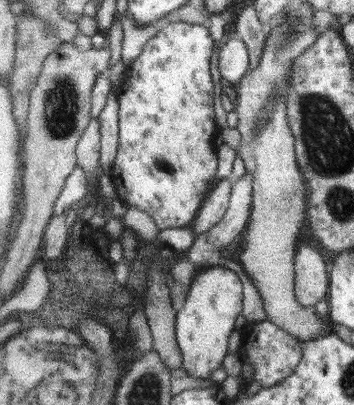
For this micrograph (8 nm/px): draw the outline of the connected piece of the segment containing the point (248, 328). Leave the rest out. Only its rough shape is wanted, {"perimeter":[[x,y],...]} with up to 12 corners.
{"perimeter":[[267,320],[247,322],[238,354],[269,388],[300,361],[297,340]]}

